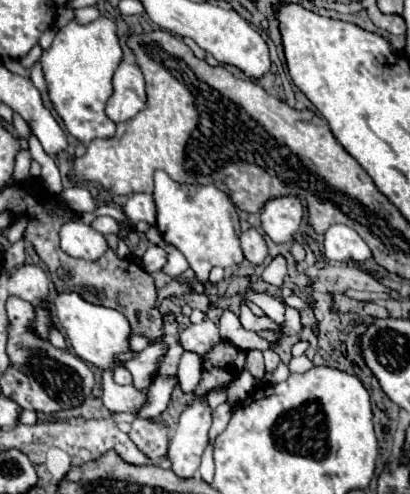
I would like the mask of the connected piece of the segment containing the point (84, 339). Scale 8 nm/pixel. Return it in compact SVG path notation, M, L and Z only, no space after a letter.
M63 292L55 298L55 314L71 342L73 352L83 362L95 364L101 370L107 370L107 368L113 370L113 380L117 384L131 384L131 374L125 368L125 362L133 360L137 352L131 350L129 346L129 334L131 334L129 320L119 310L89 304L75 292Z

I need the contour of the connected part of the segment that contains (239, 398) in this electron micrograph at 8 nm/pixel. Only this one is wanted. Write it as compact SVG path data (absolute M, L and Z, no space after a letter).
M243 370L237 378L233 379L233 382L227 388L227 402L231 404L231 406L239 405L247 396L249 396L249 392L253 390L253 386L255 386L257 382L253 382L253 374L249 374L247 370Z

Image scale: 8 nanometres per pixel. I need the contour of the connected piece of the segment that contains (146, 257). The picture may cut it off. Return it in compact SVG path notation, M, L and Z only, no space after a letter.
M149 246L143 254L143 268L147 272L157 272L167 264L167 252L161 246Z

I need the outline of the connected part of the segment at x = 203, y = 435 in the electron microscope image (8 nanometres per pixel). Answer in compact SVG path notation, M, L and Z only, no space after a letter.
M193 398L193 402L181 412L179 426L171 432L169 460L171 470L181 478L193 478L201 464L201 454L207 446L207 432L211 426L211 410L205 398Z

